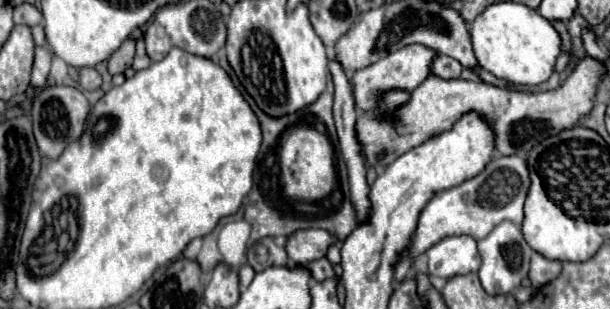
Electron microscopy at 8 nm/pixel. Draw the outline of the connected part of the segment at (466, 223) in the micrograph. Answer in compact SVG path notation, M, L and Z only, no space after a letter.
M518 155L510 157L496 157L488 161L486 169L478 173L476 177L464 181L458 187L440 191L434 195L434 199L428 203L428 211L422 211L418 231L426 227L426 217L428 217L428 235L414 235L412 247L410 247L410 257L402 259L396 267L394 273L394 285L400 285L404 277L408 277L412 261L430 249L434 243L438 243L442 237L454 237L454 235L470 235L474 239L486 237L500 221L514 221L522 223L524 221L524 197L528 195L528 161Z

